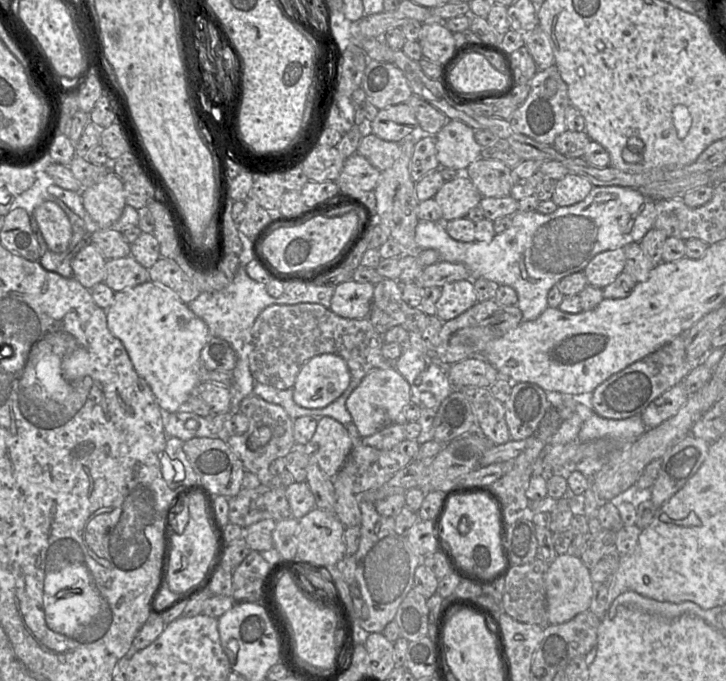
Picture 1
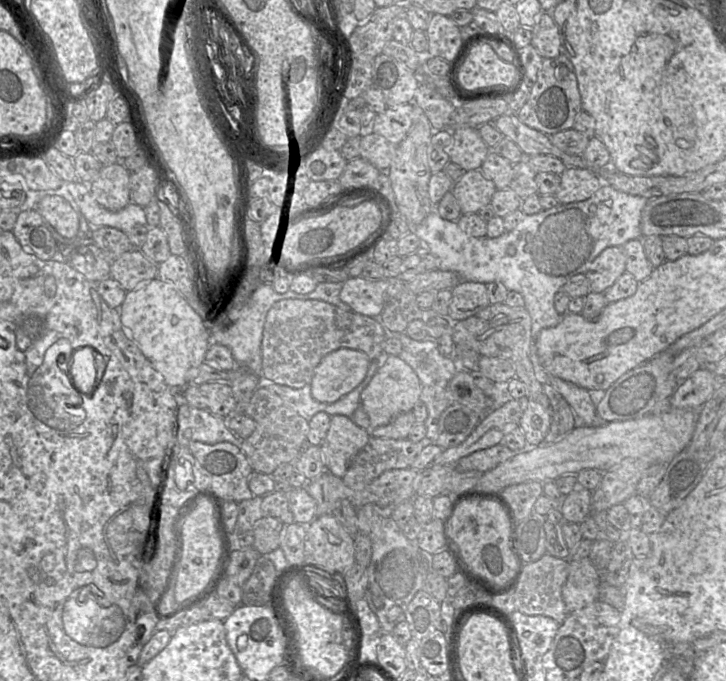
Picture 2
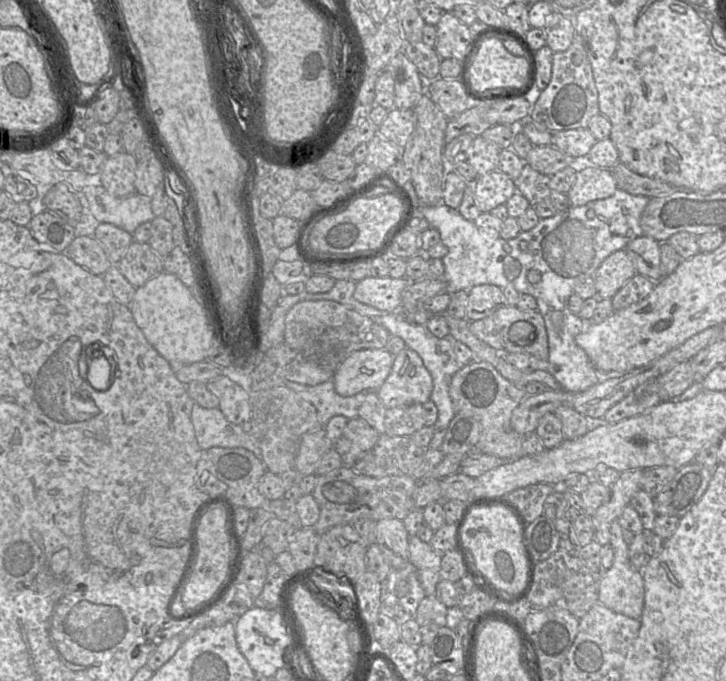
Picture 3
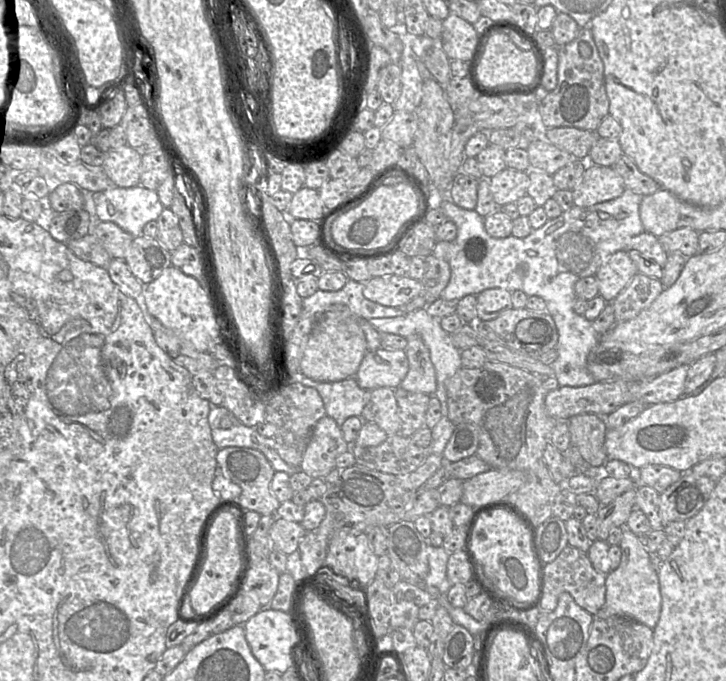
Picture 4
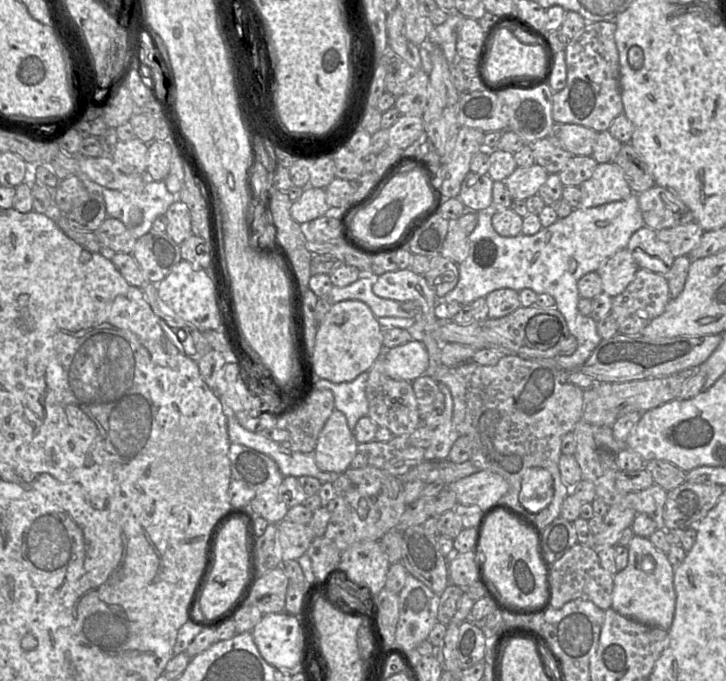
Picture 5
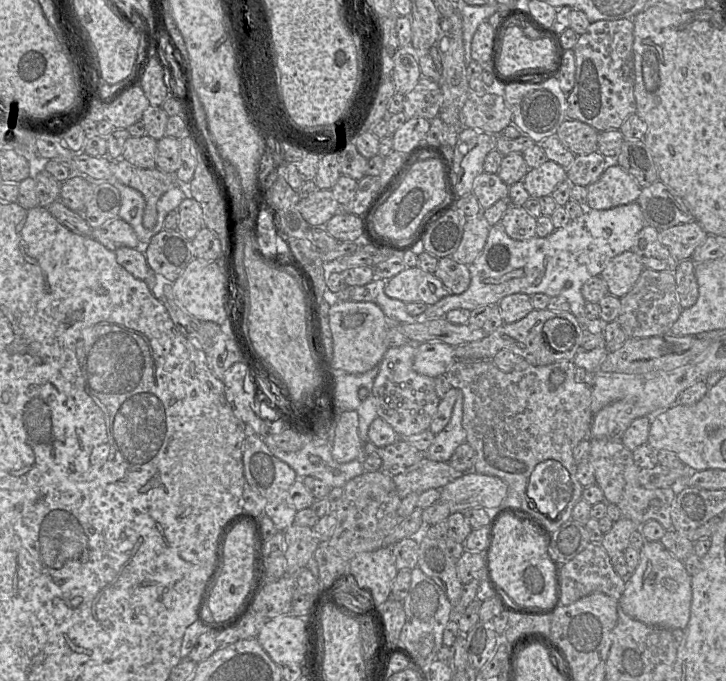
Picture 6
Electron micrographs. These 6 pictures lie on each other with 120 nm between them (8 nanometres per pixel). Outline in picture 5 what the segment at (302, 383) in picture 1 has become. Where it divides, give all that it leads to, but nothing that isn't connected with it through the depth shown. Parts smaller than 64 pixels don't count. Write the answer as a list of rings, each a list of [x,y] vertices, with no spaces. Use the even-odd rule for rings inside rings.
[[[417,340],[385,350],[385,373],[395,380],[412,382],[425,374],[428,363],[426,347]]]

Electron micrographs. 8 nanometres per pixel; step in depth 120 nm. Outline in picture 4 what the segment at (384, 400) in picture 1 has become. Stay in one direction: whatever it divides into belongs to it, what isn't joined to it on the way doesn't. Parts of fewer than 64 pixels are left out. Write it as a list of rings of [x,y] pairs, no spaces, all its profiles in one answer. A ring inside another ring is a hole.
[[[410,335],[407,341],[405,353],[409,367],[399,387],[409,392],[432,396],[436,391],[436,373],[429,349],[419,335]]]

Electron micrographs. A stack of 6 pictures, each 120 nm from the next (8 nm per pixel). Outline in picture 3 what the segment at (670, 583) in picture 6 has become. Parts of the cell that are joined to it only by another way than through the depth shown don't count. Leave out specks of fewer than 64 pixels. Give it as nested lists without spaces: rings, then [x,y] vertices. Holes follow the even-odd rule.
[[[618,520],[610,524],[610,545],[614,550],[614,562],[600,576],[598,603],[617,613],[640,620],[644,607],[644,580],[641,572],[630,565],[628,544],[623,539],[622,531]]]

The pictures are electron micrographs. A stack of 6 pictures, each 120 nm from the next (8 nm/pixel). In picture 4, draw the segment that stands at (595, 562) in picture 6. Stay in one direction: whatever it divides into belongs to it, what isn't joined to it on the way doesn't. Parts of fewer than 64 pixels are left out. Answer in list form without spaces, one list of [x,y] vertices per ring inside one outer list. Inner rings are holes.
[[[568,545],[554,561],[546,563],[543,597],[538,609],[541,612],[555,610],[559,595],[566,592],[581,608],[595,615],[605,605],[606,576],[595,570],[587,553]]]

